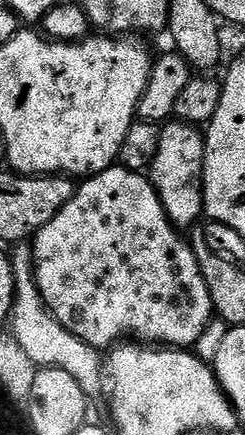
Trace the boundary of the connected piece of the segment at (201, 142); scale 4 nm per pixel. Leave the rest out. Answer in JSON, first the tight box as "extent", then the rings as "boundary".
{"extent":[148,121,206,229],"boundary":[[[170,121],[160,130],[160,145],[152,161],[148,178],[166,210],[170,222],[179,229],[187,229],[204,215],[202,202],[202,166],[206,156],[206,141],[197,126]]]}

